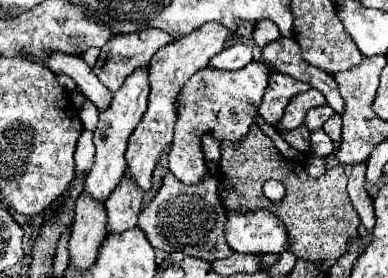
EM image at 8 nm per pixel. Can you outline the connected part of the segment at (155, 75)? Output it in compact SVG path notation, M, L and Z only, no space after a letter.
M207 22L201 28L193 30L191 34L175 40L173 44L163 46L149 62L149 84L151 84L149 108L143 114L135 132L131 134L129 148L125 152L127 172L143 192L151 190L151 172L157 166L161 152L171 144L171 138L173 138L173 126L175 126L173 104L177 98L177 88L181 88L181 84L185 84L185 80L189 80L189 76L193 76L193 72L199 72L201 68L205 68L209 64L209 60L215 54L219 54L225 48L225 44L233 38L237 38L237 34L231 32L229 28L225 28L223 24Z

